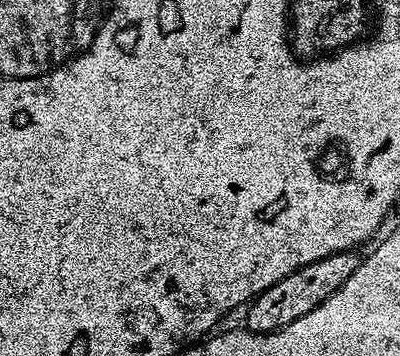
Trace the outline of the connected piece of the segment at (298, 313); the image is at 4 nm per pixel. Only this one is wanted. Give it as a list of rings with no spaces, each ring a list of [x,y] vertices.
[[[356,252],[336,253],[330,257],[319,259],[315,263],[307,263],[299,271],[287,275],[287,279],[279,279],[267,291],[263,291],[258,297],[253,298],[247,306],[244,324],[253,333],[272,333],[275,329],[281,329],[287,323],[295,323],[295,319],[303,319],[307,311],[315,311],[323,299],[335,295],[351,275],[355,275],[359,257]]]

